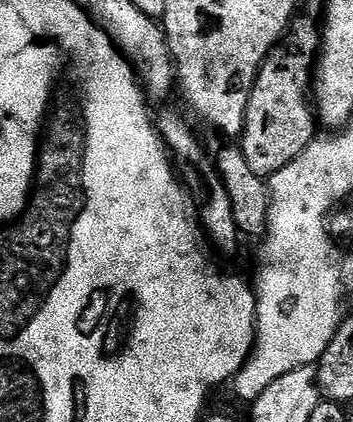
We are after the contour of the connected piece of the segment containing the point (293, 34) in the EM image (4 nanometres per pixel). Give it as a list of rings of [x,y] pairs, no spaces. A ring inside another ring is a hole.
[[[296,17],[259,66],[259,76],[249,93],[249,105],[245,113],[241,163],[253,169],[253,173],[264,181],[285,169],[289,161],[316,142],[317,115],[309,96],[313,91],[313,68],[320,42],[320,24],[316,20],[314,23],[311,19]]]

